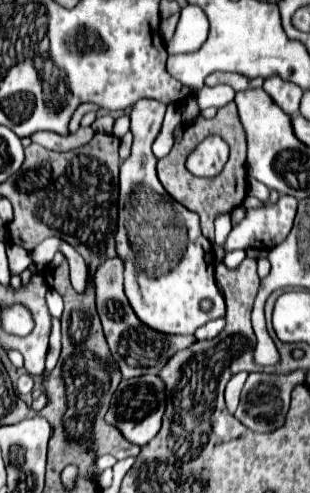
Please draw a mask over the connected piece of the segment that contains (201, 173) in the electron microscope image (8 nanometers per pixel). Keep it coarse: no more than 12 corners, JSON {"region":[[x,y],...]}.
{"region":[[213,135],[189,155],[187,169],[215,177],[229,157],[227,143]]}

